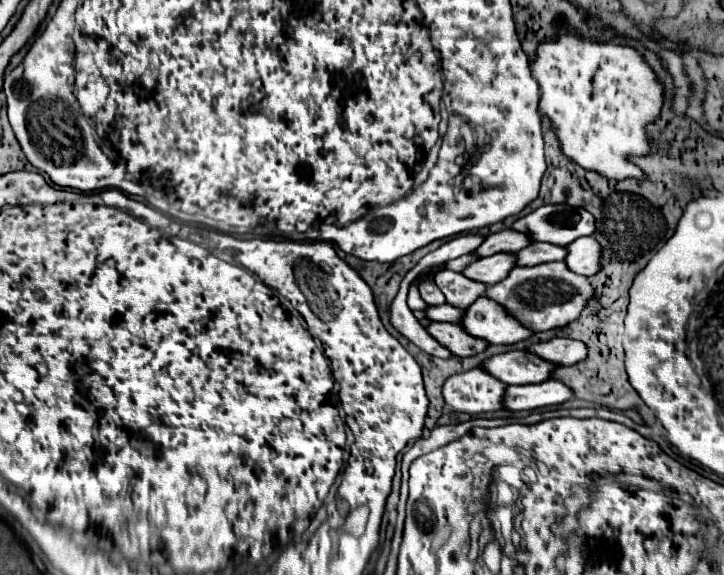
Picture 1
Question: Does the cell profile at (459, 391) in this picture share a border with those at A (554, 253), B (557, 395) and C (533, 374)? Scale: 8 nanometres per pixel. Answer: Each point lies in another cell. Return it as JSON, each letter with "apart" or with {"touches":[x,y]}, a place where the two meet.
{"A":"apart","B":{"touches":[503,397]},"C":{"touches":[493,375]}}

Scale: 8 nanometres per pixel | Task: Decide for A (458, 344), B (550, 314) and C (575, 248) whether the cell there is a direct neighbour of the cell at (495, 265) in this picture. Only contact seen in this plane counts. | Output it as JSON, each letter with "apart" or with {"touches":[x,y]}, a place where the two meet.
{"A":"apart","B":{"touches":[503,277]},"C":"apart"}

